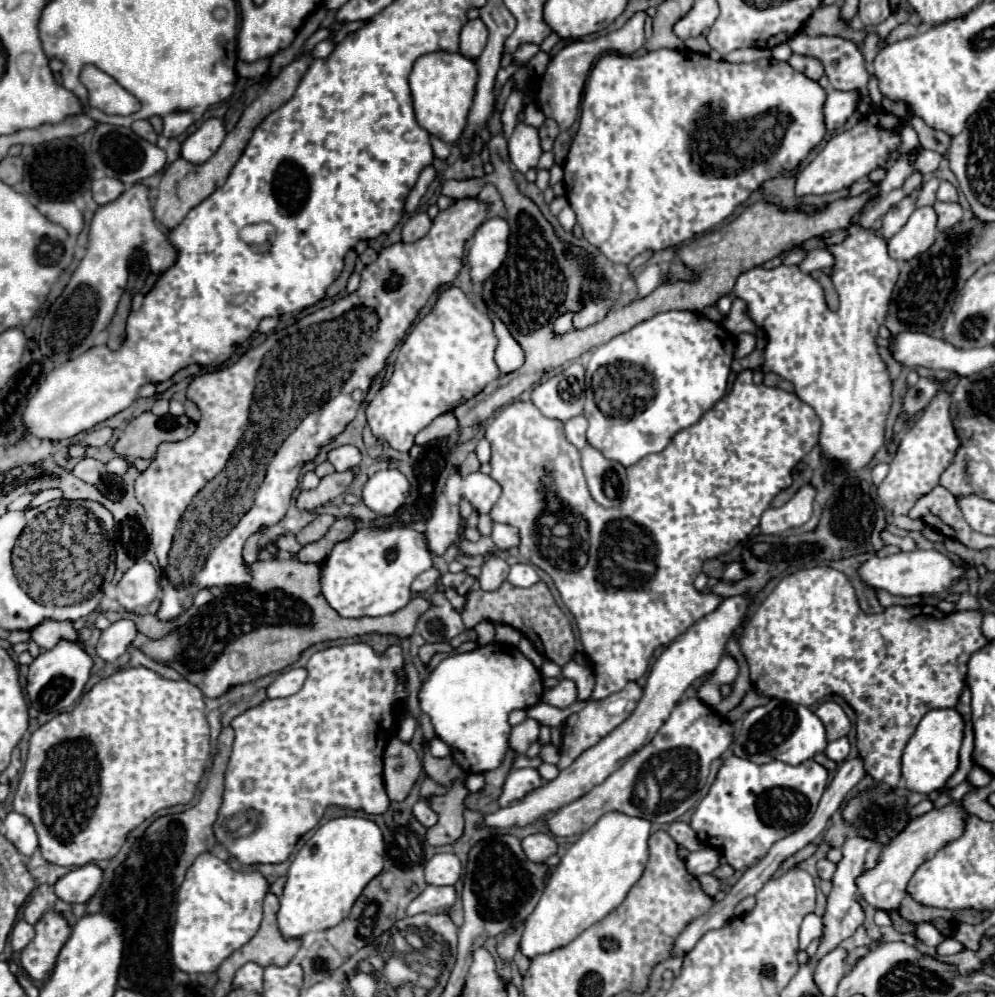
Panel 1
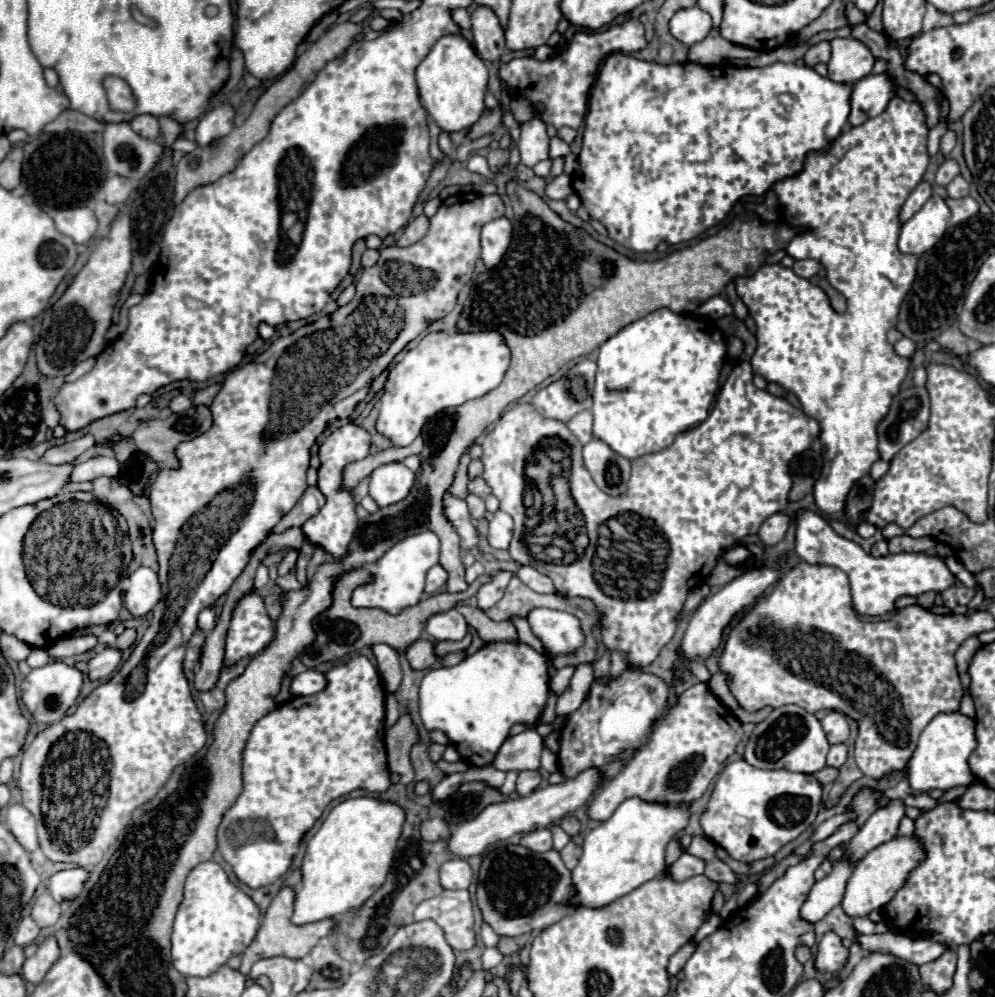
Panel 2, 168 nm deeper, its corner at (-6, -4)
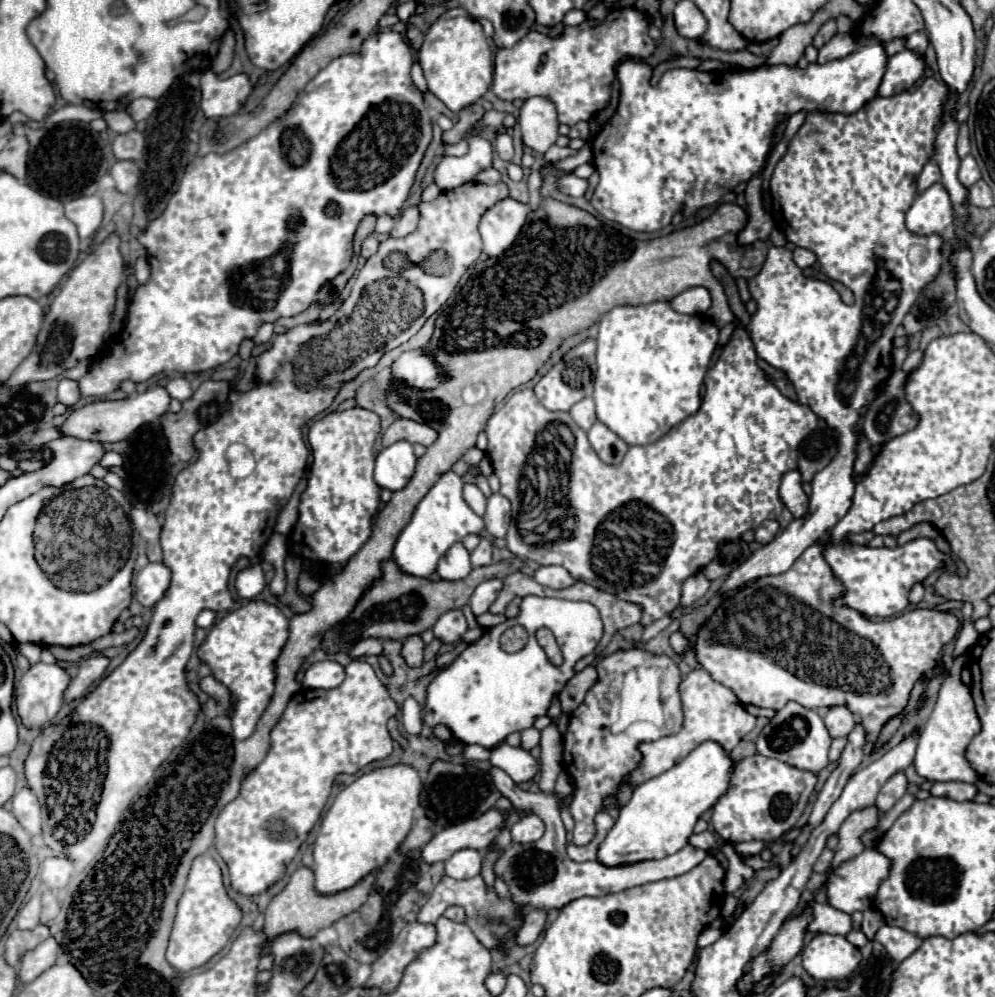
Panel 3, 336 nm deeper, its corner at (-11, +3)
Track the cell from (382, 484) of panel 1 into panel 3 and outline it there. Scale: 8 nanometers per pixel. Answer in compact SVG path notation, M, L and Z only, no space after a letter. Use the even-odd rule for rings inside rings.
M395 442L383 448L375 460L375 482L381 488L397 492L405 488L415 472L417 458L409 442Z

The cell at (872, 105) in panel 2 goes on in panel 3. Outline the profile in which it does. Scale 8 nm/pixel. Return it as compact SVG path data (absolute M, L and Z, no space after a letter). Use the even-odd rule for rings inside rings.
M901 50L899 54L891 56L883 74L883 80L877 88L877 96L895 96L909 90L925 70L925 62L911 50Z

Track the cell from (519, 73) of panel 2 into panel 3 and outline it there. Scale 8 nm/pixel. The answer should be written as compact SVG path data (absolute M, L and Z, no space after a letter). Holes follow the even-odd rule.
M623 8L613 12L605 20L585 20L579 26L565 28L559 38L549 38L539 32L529 32L513 48L499 48L495 56L495 74L493 74L493 92L501 100L529 100L533 96L545 96L557 108L561 124L575 126L581 120L589 120L595 112L603 110L611 96L611 82L615 80L615 66L627 58L645 60L655 50L655 40L647 32L649 18L645 12L635 8Z

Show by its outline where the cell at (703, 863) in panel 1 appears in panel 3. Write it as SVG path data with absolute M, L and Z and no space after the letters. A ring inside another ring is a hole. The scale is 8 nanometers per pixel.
M491 766L489 776L493 778L493 784L497 790L511 800L515 808L525 810L539 816L545 822L545 833L541 840L531 844L511 844L501 852L497 862L493 864L493 872L497 878L505 880L509 888L509 898L513 904L521 910L529 908L545 908L545 910L561 910L565 904L581 898L581 896L605 896L611 892L621 892L633 886L641 886L647 882L657 882L665 878L675 878L685 872L689 872L693 866L701 864L707 856L705 850L693 848L691 844L683 846L677 854L671 854L663 860L647 860L631 866L617 866L607 868L599 862L573 862L565 852L565 828L559 818L557 810L557 798L553 794L533 794L517 788L517 784L509 778L507 772L503 772L497 766Z

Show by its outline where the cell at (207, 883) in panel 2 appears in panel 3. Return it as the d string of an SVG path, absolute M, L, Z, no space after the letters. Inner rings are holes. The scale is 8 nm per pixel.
M197 856L193 860L185 892L177 906L177 916L167 948L167 960L177 972L205 966L229 942L233 930L241 924L243 910L229 898L219 864L211 856Z

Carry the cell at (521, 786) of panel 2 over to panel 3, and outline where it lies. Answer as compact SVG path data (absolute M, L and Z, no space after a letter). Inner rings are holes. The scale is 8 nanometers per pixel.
M501 742L497 748L491 750L489 762L505 770L517 784L533 780L535 774L539 772L539 764L529 752L525 752L523 748L509 746L507 742Z

